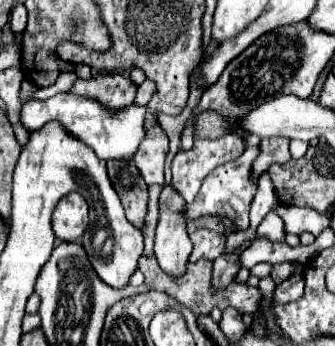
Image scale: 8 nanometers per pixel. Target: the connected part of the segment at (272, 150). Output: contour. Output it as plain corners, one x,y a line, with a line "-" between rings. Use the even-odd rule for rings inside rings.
269,137
259,143
259,155
251,167
251,181
257,185
259,177
269,169
273,163
287,163
289,155
289,141
283,137

